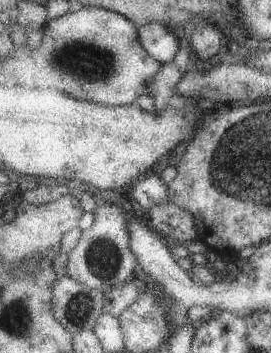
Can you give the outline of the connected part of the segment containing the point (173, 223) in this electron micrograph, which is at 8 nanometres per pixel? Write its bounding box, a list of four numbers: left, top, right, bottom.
[150,202,200,243]

